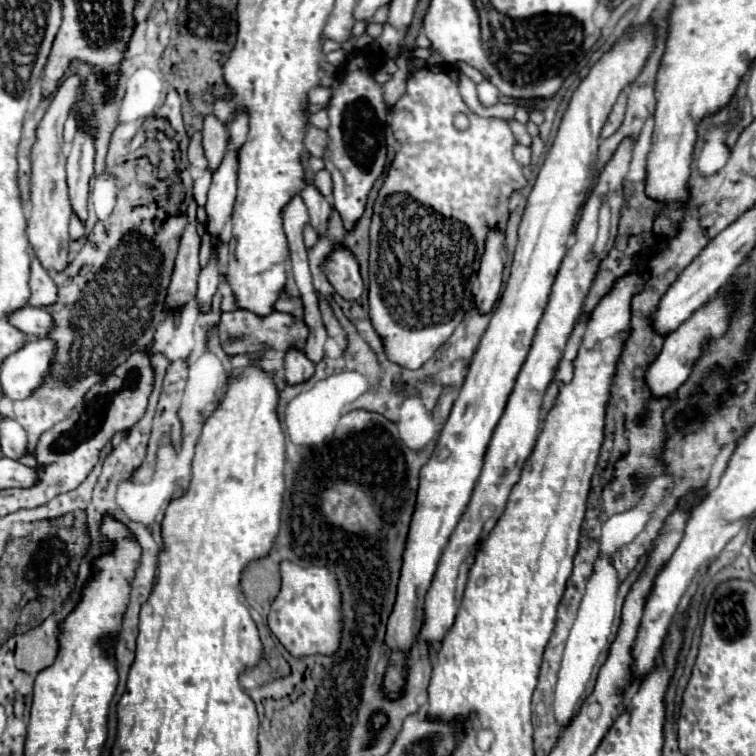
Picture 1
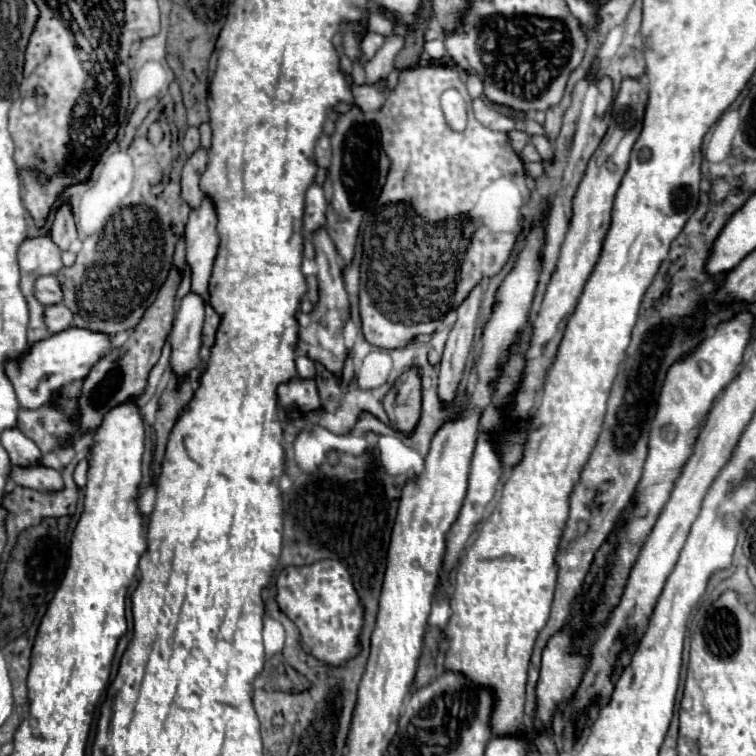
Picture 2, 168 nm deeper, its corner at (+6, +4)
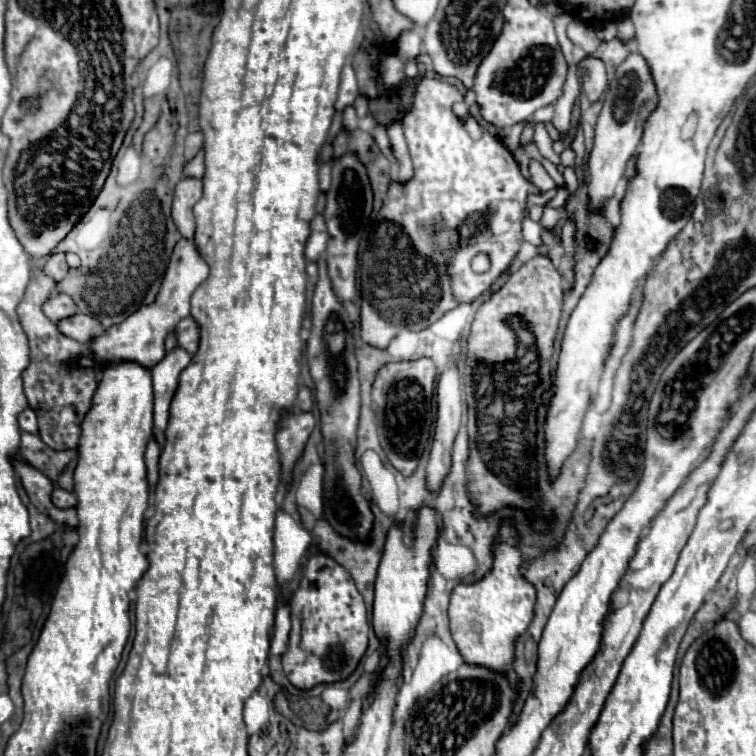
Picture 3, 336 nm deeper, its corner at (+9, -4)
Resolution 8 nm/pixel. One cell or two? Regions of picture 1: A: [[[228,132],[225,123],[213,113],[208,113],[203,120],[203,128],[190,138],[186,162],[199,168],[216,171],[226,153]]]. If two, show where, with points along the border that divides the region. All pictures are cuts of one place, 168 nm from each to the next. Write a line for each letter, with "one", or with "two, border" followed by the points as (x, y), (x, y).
A: two, border (201, 132), (203, 150), (207, 168)

